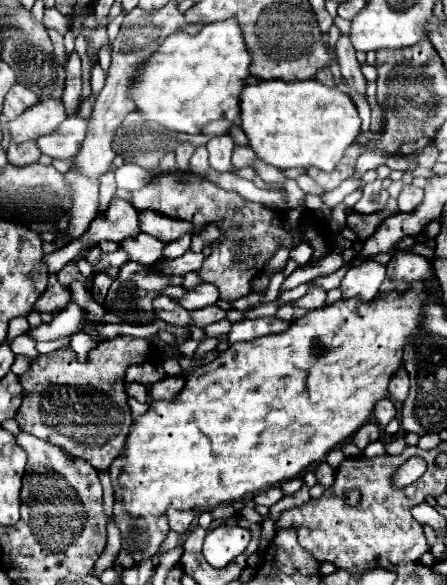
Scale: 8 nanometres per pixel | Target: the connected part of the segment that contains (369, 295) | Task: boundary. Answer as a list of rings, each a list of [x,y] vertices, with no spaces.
[[[364,260],[360,266],[350,266],[340,284],[342,298],[360,298],[362,302],[372,302],[378,296],[378,288],[384,278],[386,266],[374,260]]]

